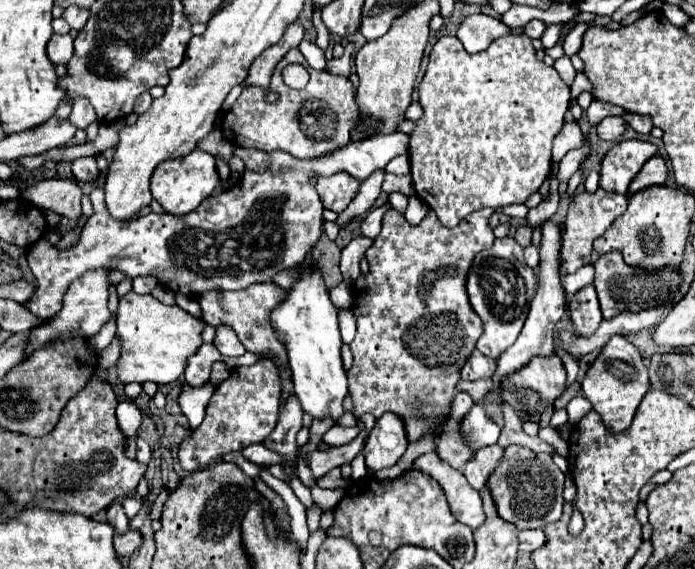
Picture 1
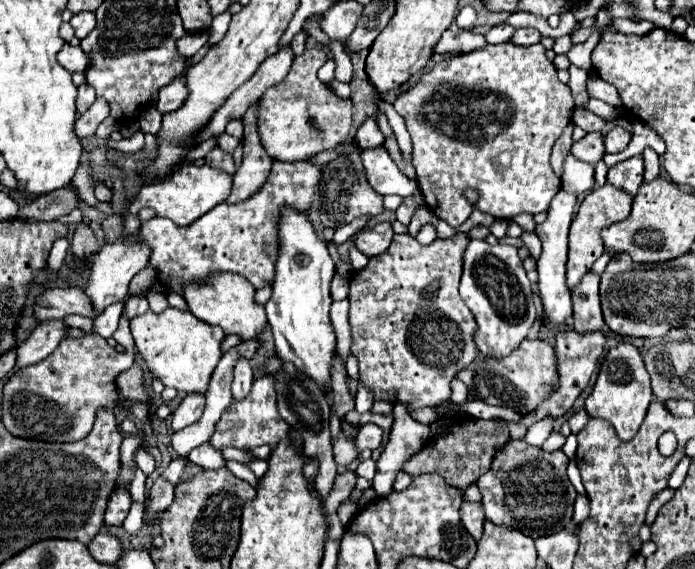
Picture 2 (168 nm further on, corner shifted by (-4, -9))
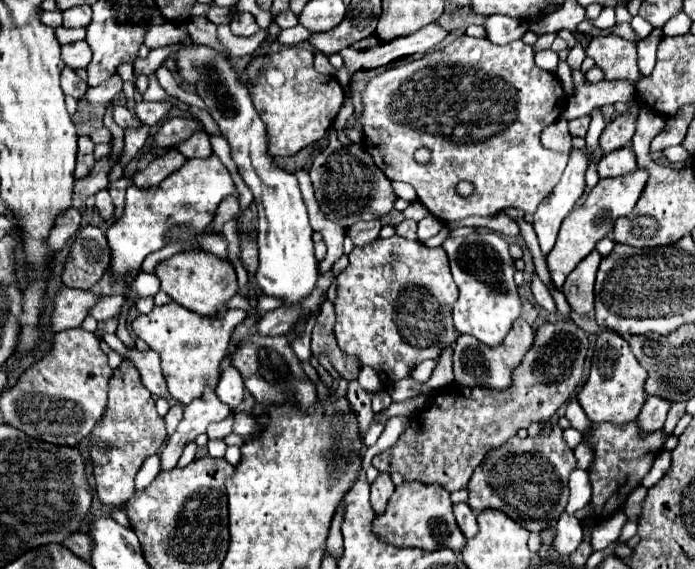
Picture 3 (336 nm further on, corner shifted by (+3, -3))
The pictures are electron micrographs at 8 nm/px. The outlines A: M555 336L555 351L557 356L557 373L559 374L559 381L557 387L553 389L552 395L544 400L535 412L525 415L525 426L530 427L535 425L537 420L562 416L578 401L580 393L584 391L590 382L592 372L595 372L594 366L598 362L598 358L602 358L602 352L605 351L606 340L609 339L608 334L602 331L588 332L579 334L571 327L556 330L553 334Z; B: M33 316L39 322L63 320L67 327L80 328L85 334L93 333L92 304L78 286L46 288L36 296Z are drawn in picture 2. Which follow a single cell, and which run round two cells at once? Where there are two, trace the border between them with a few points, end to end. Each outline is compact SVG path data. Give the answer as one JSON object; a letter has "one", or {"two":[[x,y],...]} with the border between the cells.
{"A":"one","B":{"two":[[61,318],[71,313],[93,318]]}}

